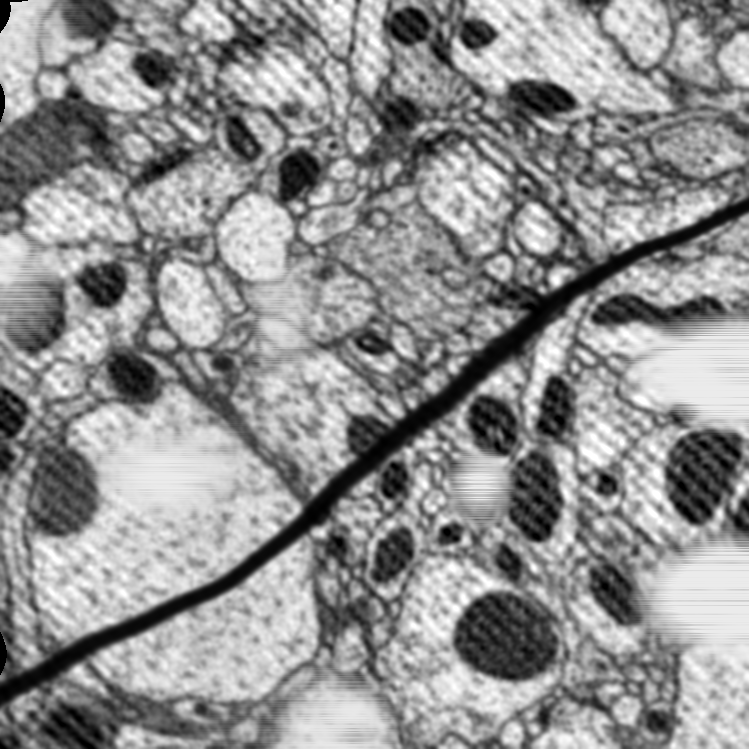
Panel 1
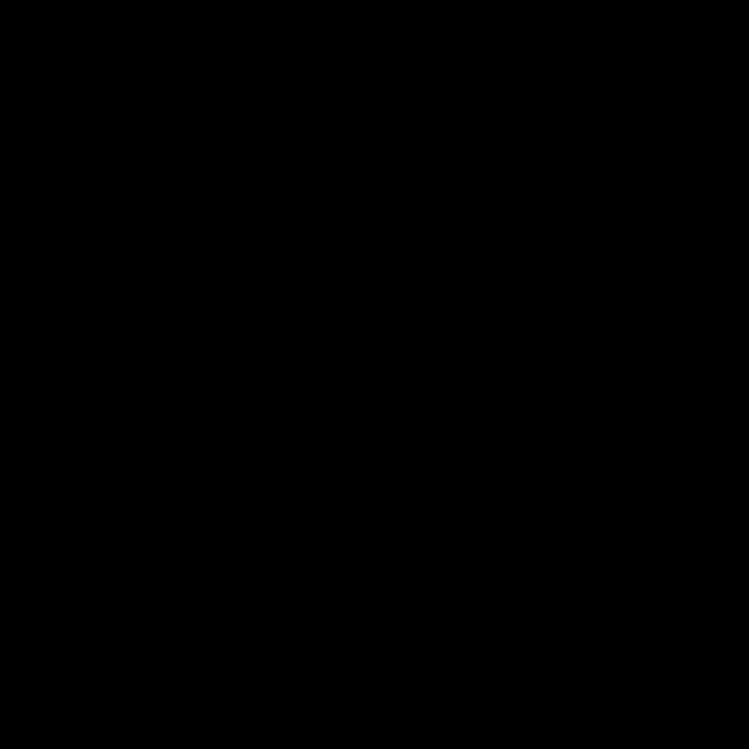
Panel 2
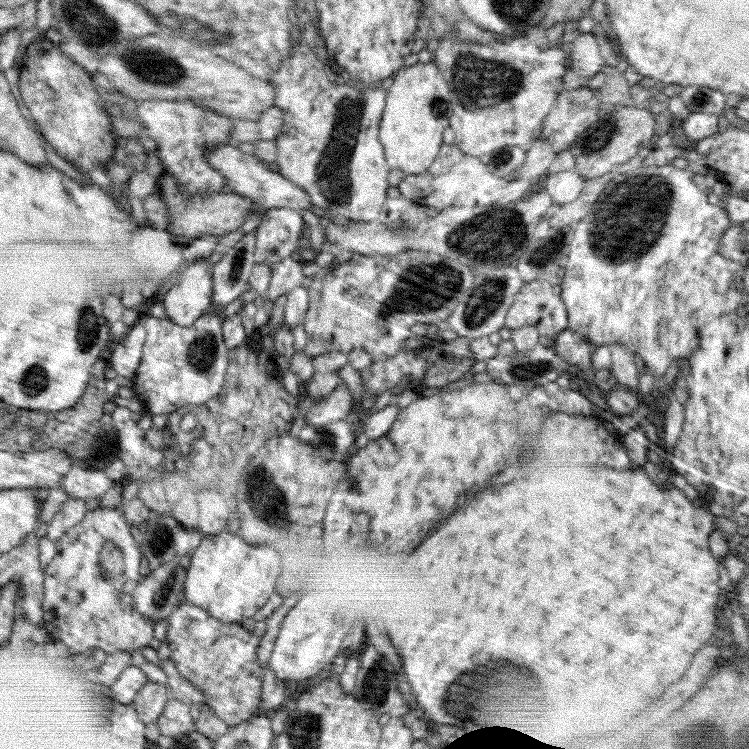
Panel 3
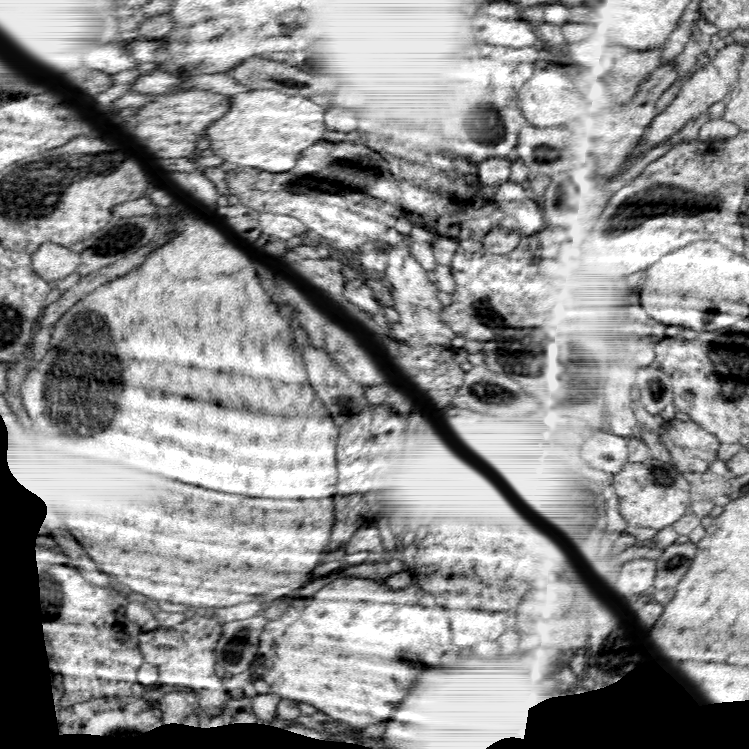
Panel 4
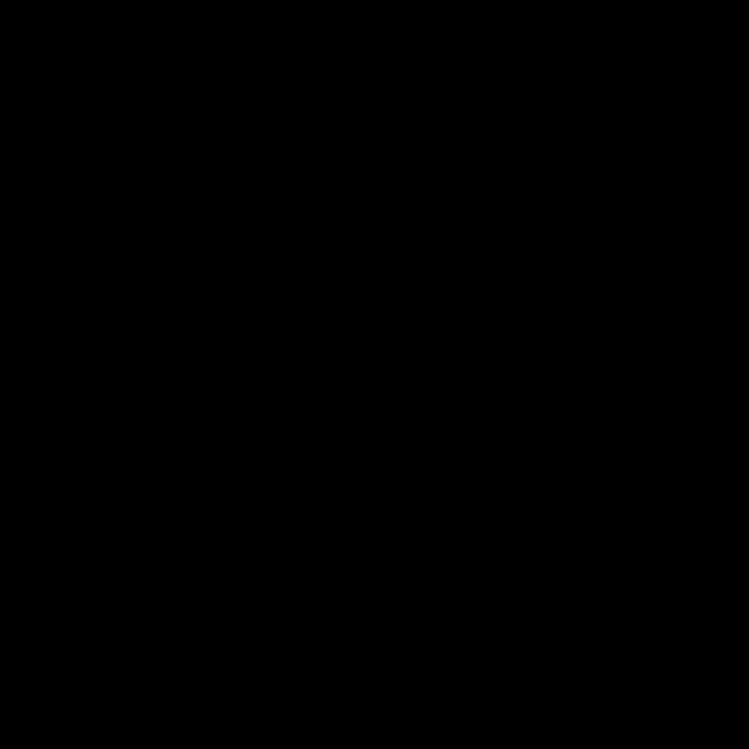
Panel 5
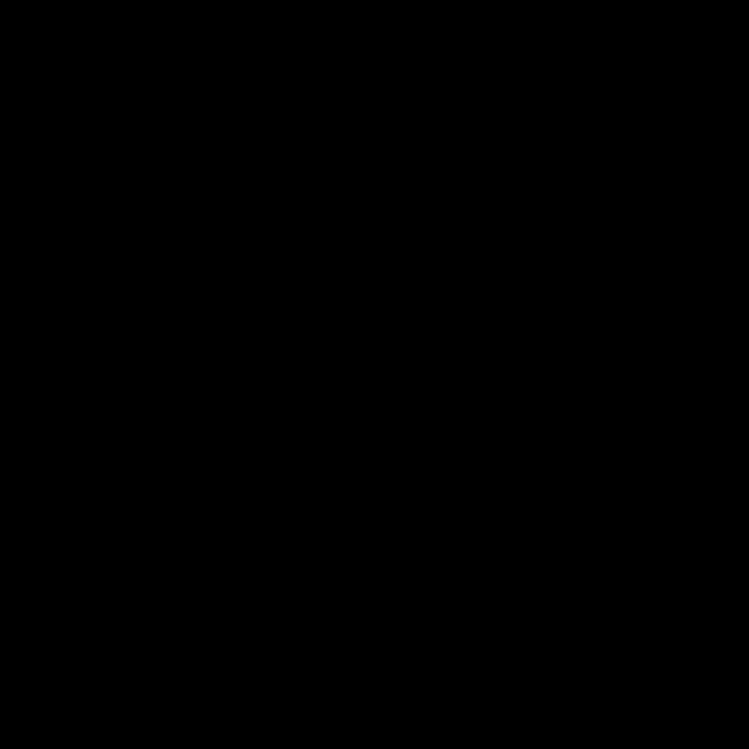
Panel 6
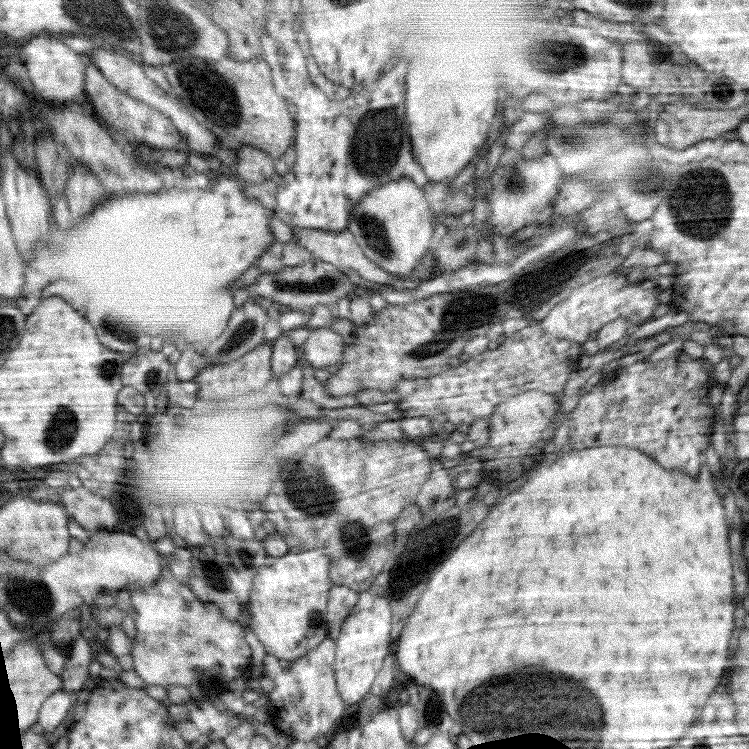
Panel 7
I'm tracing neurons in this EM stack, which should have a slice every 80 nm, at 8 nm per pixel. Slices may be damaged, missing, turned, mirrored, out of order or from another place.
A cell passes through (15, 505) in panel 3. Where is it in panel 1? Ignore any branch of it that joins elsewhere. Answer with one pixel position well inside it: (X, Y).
(333, 1)

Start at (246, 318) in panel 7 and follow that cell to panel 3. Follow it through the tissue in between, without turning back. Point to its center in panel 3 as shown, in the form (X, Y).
(229, 276)

